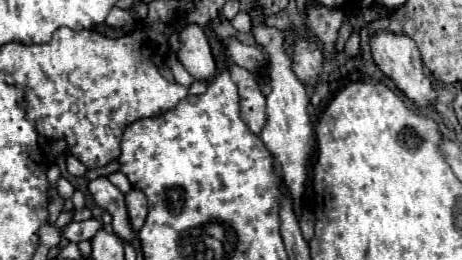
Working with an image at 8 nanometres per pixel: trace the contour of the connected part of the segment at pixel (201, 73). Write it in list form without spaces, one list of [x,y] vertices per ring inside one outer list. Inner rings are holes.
[[[189,24],[179,34],[179,62],[199,82],[211,82],[217,74],[217,66],[201,26]]]

